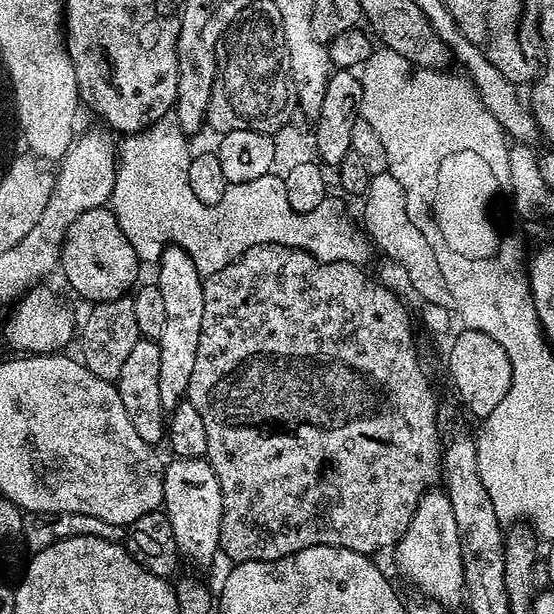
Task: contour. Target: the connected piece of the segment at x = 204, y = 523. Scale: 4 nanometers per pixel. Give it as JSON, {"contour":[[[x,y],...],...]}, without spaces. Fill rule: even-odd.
{"contour":[[[187,457],[173,459],[164,466],[163,511],[175,527],[175,543],[182,558],[193,565],[209,565],[219,557],[221,524],[223,523],[223,495],[219,479],[208,460]]]}

